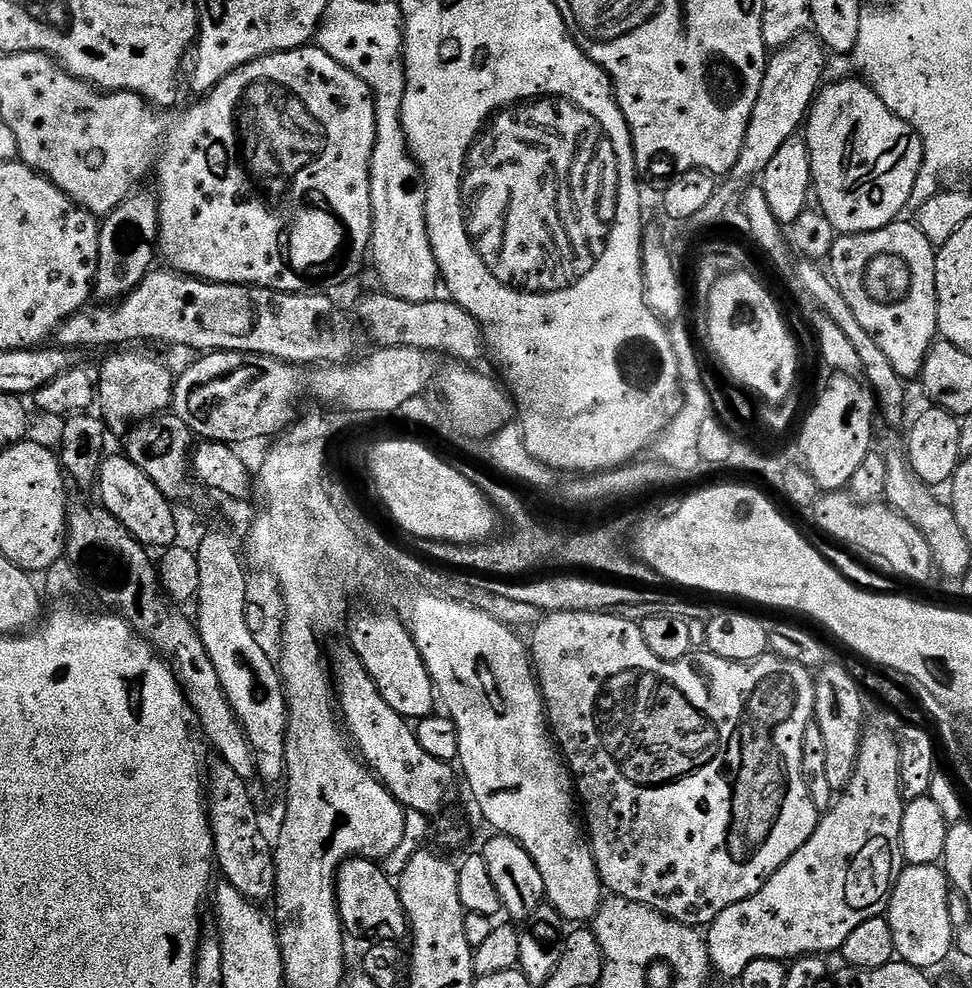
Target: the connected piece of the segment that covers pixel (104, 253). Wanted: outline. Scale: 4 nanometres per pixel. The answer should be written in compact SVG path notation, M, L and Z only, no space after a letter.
M137 190L127 196L108 216L103 217L98 242L98 270L94 296L100 302L119 302L134 291L158 260L160 202L155 191Z

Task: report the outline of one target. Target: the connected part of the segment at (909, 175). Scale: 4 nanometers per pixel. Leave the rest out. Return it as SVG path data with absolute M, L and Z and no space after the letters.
M848 78L821 87L806 121L814 196L820 199L824 214L805 209L788 234L791 247L813 262L825 261L831 255L837 233L873 232L893 223L899 217L896 215L908 208L914 178L924 164L922 138L916 131L888 109L863 79L844 79Z

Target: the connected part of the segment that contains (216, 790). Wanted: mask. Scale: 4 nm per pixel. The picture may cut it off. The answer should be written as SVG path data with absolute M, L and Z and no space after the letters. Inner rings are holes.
M216 762L210 776L210 799L207 801L208 818L212 826L212 837L216 843L214 853L218 868L224 871L229 880L231 891L238 892L253 902L271 901L276 887L274 856L270 851L270 840L260 829L256 817L256 804L248 793L249 785L230 766Z

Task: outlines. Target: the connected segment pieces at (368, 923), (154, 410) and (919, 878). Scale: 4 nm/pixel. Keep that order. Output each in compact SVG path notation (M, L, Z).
M353 858L344 861L336 870L334 877L334 895L336 898L336 910L340 913L341 925L349 937L357 936L367 942L400 942L409 935L408 919L402 910L400 893L393 877L386 875L383 867L372 860L365 858Z
M116 350L112 356L100 368L98 372L98 408L102 413L102 419L113 433L127 433L130 426L135 426L141 420L150 420L154 416L167 413L172 407L172 385L174 372L171 372L160 360L147 356L144 352L132 352L136 350Z
M910 864L899 869L896 883L892 886L892 895L888 898L886 919L890 930L894 934L896 956L903 963L921 970L929 970L928 968L938 967L948 955L953 955L954 929L950 922L949 895L948 875L944 873L940 864L931 864L930 866L914 866Z

